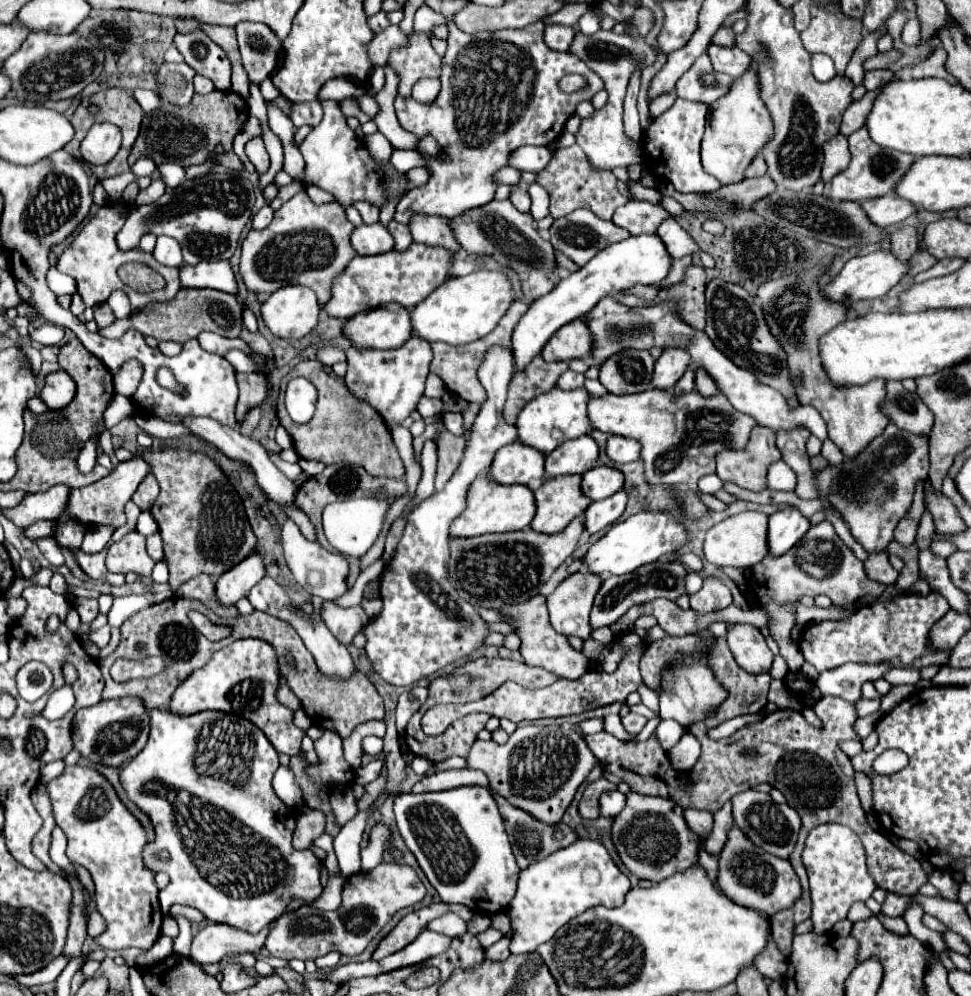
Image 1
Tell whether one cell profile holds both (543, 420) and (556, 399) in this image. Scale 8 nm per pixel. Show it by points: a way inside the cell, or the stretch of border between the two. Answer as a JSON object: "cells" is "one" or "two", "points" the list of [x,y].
{"cells":"one","points":[[545,407]]}

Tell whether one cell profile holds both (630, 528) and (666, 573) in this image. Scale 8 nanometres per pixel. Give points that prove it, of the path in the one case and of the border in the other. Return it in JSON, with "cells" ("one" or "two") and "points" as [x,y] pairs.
{"cells":"two","points":[[603,578],[623,576],[634,572],[640,566],[659,561]]}

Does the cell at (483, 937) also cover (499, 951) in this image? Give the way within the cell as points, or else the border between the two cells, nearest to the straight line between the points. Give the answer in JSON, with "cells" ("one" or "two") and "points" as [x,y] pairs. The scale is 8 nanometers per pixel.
{"cells":"two","points":[[485,950],[486,948],[492,946],[492,944],[496,944],[496,942],[498,942],[498,940],[501,940],[504,937],[504,935]]}

